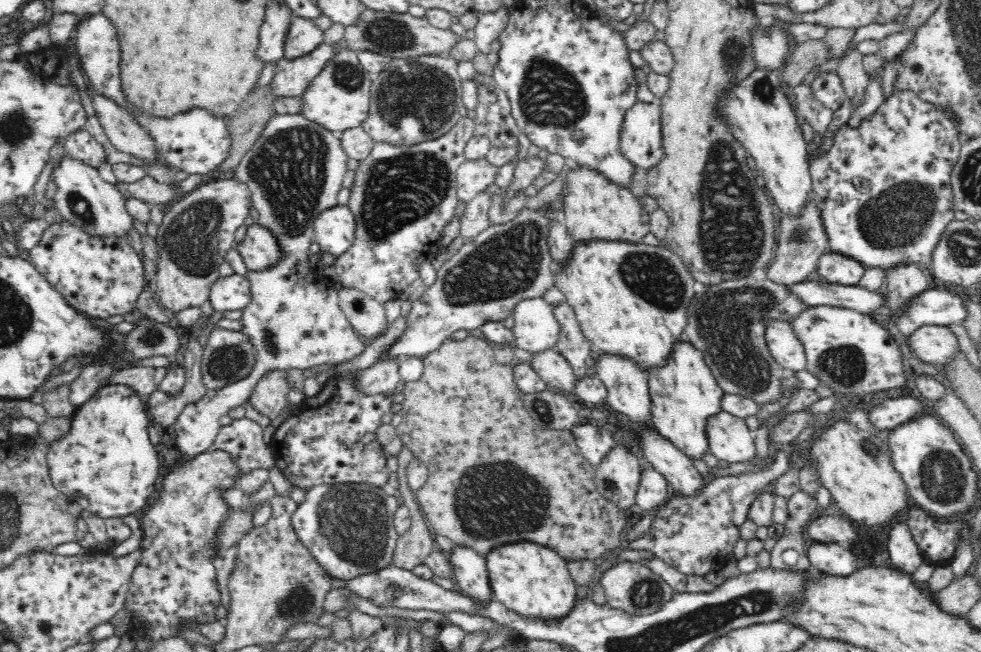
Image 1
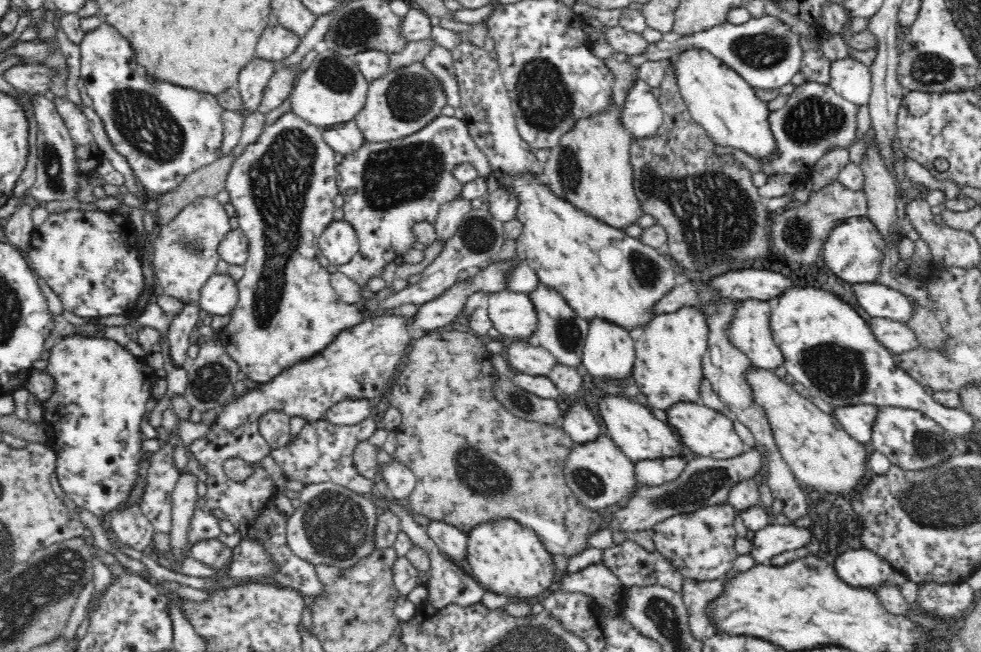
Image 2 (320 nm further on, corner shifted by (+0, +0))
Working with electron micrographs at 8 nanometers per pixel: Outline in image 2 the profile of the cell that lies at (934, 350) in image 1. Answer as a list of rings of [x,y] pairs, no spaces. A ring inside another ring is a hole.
[[[872,317],[869,324],[878,341],[895,354],[902,354],[921,346],[918,336],[907,323]]]

